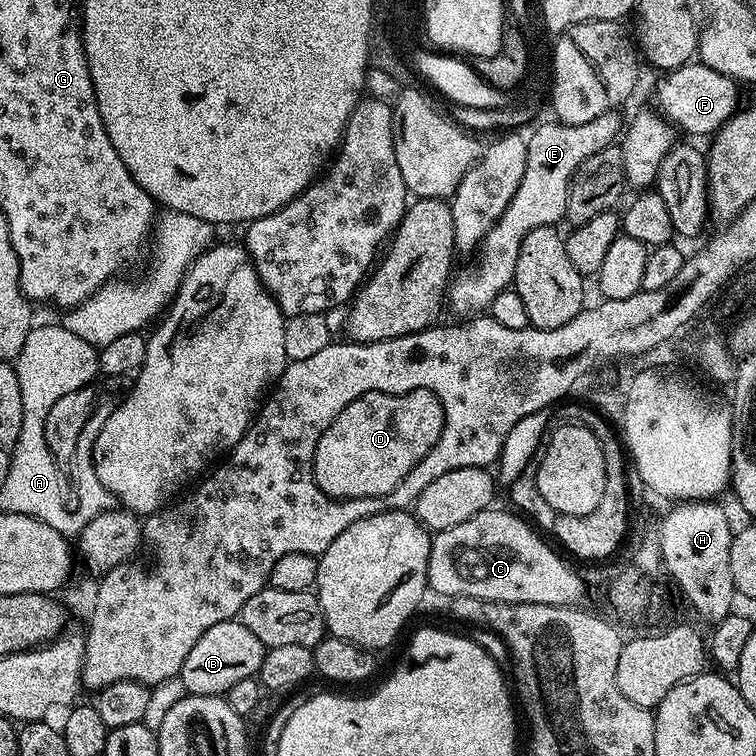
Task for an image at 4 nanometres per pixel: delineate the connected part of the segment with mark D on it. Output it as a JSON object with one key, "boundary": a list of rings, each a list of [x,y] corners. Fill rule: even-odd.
{"boundary":[[[425,388],[404,393],[372,391],[360,395],[332,420],[318,440],[312,463],[315,482],[333,500],[378,498],[390,494],[390,490],[394,490],[394,486],[433,448],[444,426],[445,412],[441,400]]]}

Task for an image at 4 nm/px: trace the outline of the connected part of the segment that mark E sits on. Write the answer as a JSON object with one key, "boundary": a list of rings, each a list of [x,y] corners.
{"boundary":[[[613,110],[606,114],[598,114],[598,118],[594,118],[594,122],[582,122],[581,124],[561,124],[559,122],[551,122],[552,124],[542,125],[541,128],[533,134],[533,136],[529,135],[527,137],[528,153],[526,154],[526,174],[522,174],[522,182],[518,182],[518,190],[514,190],[514,198],[510,198],[510,206],[506,206],[502,218],[498,218],[498,222],[494,227],[484,235],[484,240],[480,243],[478,249],[478,257],[480,256],[480,261],[477,262],[476,268],[464,268],[461,272],[459,269],[459,271],[451,277],[446,300],[450,305],[450,308],[453,308],[453,310],[460,315],[457,317],[471,318],[477,314],[483,313],[490,305],[492,305],[494,298],[498,298],[498,294],[502,294],[502,290],[506,290],[510,287],[512,279],[514,278],[514,266],[518,266],[518,250],[522,248],[522,238],[526,238],[526,234],[530,234],[530,230],[538,230],[538,226],[556,226],[559,225],[559,220],[563,221],[565,219],[564,211],[566,210],[566,198],[568,197],[568,187],[572,181],[572,176],[578,170],[578,166],[582,166],[582,162],[586,162],[586,158],[590,158],[590,154],[598,154],[598,150],[613,147],[615,140],[612,139],[614,139],[615,136],[617,139],[622,132],[622,120],[620,124],[620,114],[619,111]]]}

